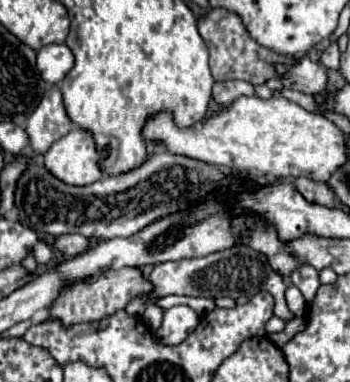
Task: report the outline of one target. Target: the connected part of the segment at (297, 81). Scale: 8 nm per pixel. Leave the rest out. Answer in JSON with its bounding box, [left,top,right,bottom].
[276,56,328,96]

